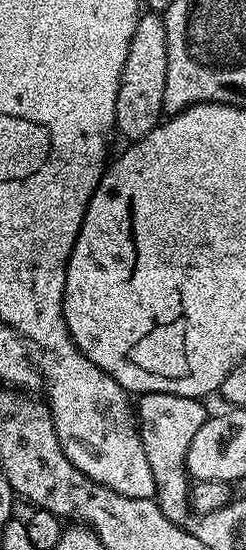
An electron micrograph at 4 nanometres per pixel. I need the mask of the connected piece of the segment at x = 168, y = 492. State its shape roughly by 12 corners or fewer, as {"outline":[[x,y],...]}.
{"outline":[[143,392],[138,433],[160,510],[192,516],[186,455],[201,399]]}

